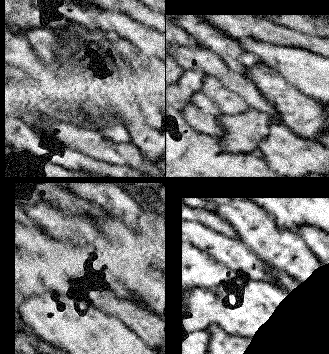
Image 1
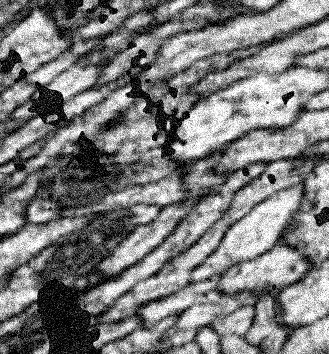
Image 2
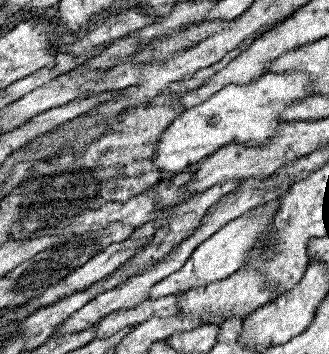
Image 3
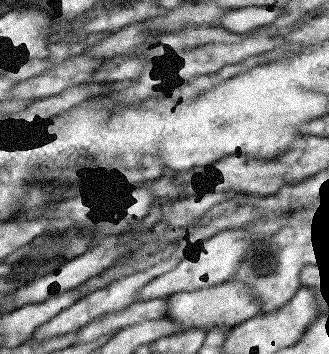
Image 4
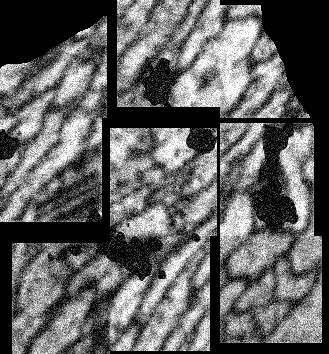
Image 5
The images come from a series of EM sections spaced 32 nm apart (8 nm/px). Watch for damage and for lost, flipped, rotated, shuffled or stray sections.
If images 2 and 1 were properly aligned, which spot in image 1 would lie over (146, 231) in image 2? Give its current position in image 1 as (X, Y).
(96, 141)

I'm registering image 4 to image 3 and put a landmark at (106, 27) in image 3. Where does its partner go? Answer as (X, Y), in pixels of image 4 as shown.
(107, 16)

